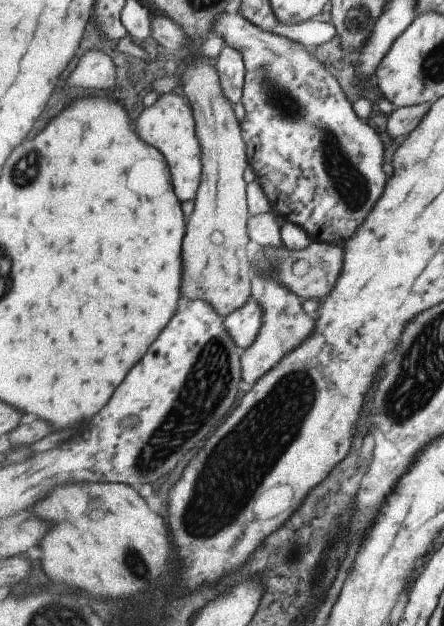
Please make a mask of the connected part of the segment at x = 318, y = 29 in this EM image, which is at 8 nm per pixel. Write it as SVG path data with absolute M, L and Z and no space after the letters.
M318 18L309 19L307 22L302 22L298 25L280 22L272 31L275 34L286 36L295 42L304 44L311 50L315 46L327 44L329 40L333 40L335 36L338 36L338 30L335 25L331 24L331 22L321 22Z

